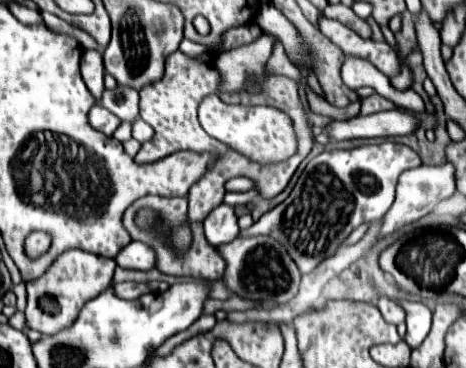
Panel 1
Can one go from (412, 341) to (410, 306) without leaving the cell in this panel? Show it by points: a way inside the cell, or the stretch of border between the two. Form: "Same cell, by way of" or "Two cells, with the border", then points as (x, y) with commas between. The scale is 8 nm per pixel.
Same cell, by way of (420, 323)

